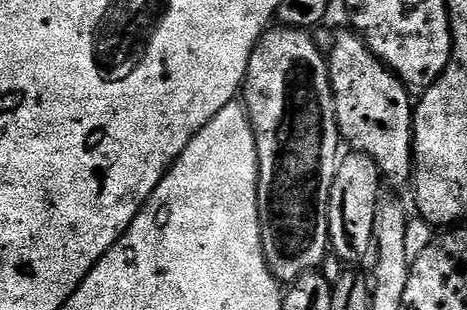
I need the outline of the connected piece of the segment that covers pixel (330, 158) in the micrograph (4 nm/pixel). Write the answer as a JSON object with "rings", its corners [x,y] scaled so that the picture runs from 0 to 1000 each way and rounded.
{"rings":[[[580,84],[544,152],[514,297],[552,497],[552,710],[565,829],[589,900],[604,919],[630,913],[651,881],[687,865],[702,826],[707,755],[698,652],[707,645],[715,545],[728,510],[728,439],[715,387],[702,190],[664,113],[670,110],[645,87]]]}

